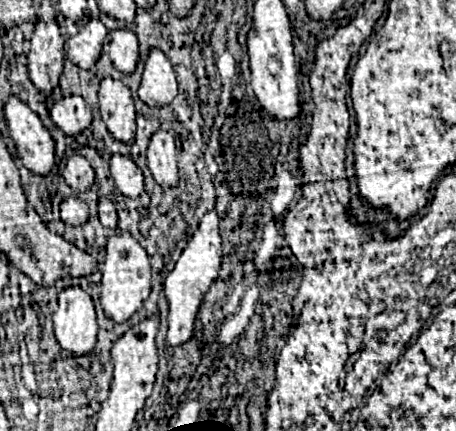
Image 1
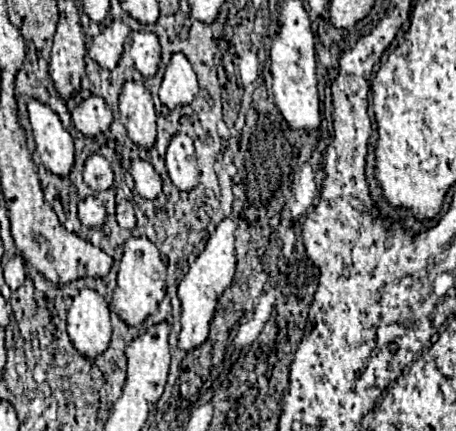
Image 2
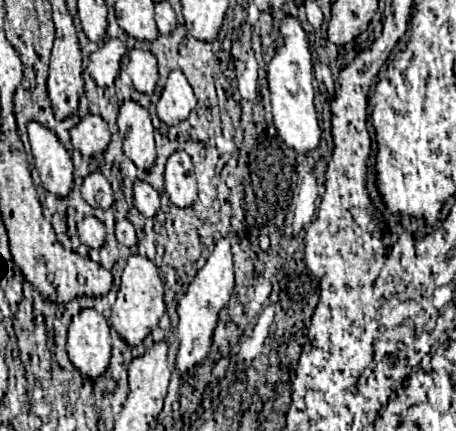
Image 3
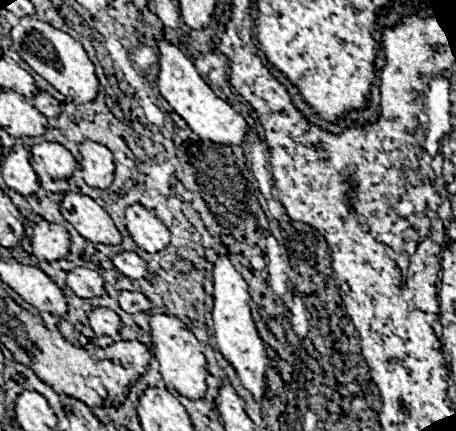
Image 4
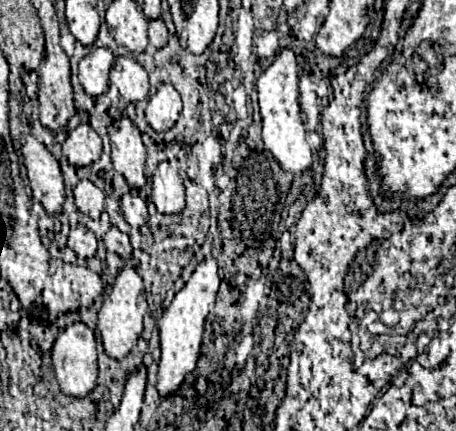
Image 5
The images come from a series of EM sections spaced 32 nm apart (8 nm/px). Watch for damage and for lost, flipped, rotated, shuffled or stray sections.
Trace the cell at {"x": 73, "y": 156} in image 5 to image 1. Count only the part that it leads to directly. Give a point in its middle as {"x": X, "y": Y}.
{"x": 73, "y": 116}

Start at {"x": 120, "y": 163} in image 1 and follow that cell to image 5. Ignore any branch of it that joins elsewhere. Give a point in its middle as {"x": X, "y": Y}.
{"x": 136, "y": 210}

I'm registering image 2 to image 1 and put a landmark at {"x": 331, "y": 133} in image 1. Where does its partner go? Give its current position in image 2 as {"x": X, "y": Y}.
{"x": 350, "y": 139}

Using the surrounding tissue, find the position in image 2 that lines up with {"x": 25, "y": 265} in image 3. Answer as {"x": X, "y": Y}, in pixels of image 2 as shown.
{"x": 26, "y": 248}

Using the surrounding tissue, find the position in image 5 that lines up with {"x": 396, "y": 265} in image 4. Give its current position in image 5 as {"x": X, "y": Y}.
{"x": 353, "y": 359}

